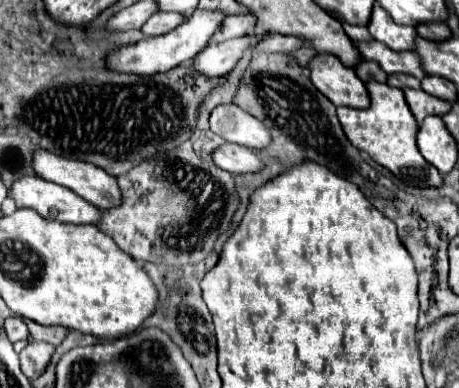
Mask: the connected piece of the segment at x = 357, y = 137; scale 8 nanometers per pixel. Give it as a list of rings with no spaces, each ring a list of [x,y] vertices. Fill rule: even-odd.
[[[371,80],[367,84],[371,106],[367,110],[355,110],[341,106],[337,108],[339,122],[351,140],[351,144],[363,152],[367,152],[377,164],[385,166],[393,176],[397,176],[403,184],[415,186],[415,188],[439,188],[443,186],[443,176],[437,168],[433,168],[421,154],[415,144],[415,136],[419,130],[419,124],[415,116],[411,114],[403,90],[393,88],[389,84],[381,84]]]

